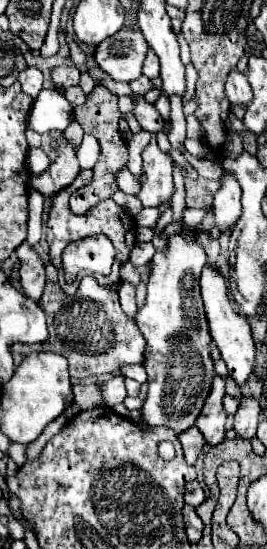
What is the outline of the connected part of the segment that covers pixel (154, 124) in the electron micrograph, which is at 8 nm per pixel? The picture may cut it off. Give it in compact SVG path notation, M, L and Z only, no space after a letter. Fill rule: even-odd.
M136 97L134 99L134 117L138 119L140 127L148 133L158 133L164 127L164 119L162 115L156 111L154 105L146 103L144 97Z

